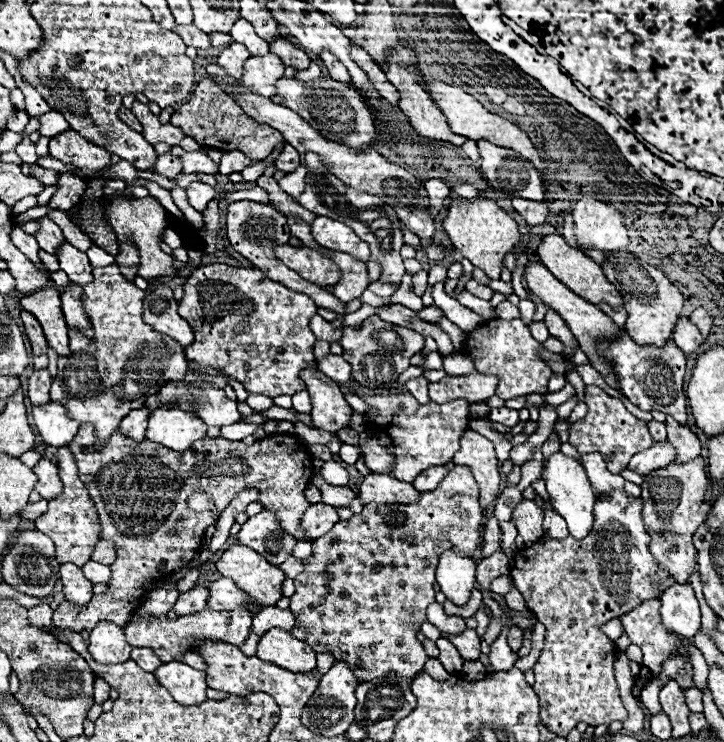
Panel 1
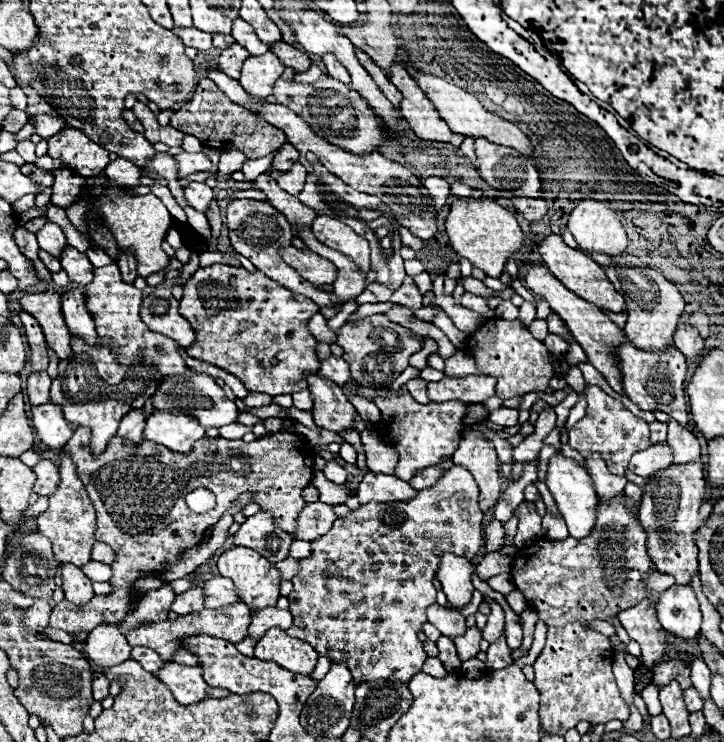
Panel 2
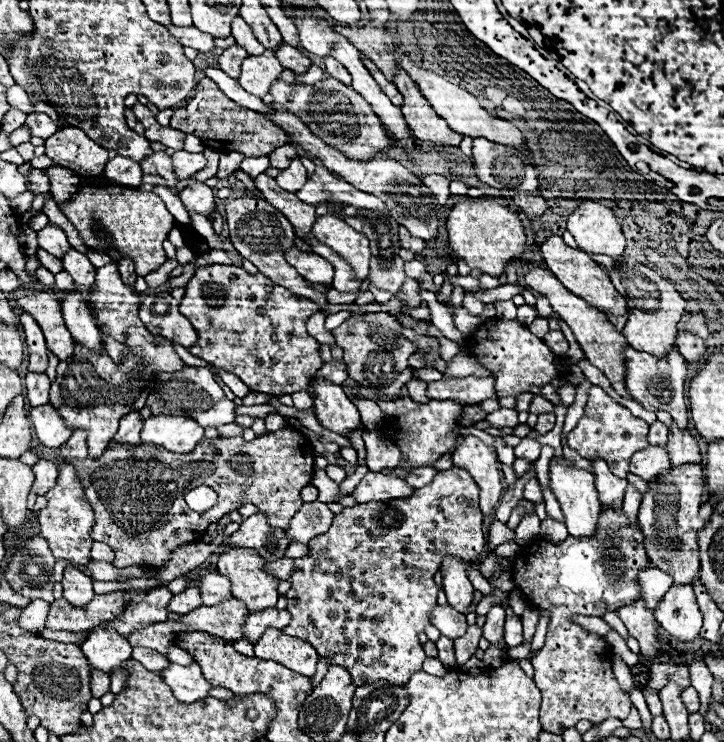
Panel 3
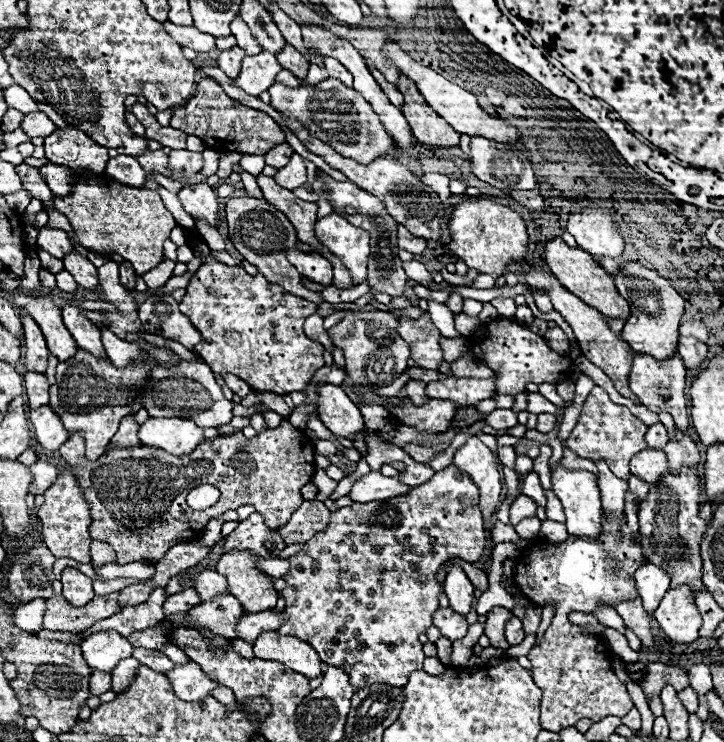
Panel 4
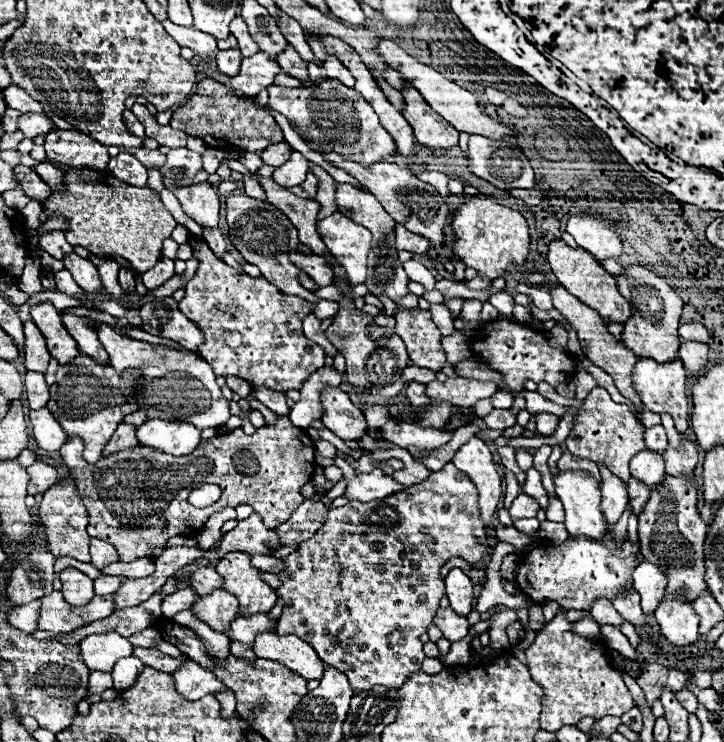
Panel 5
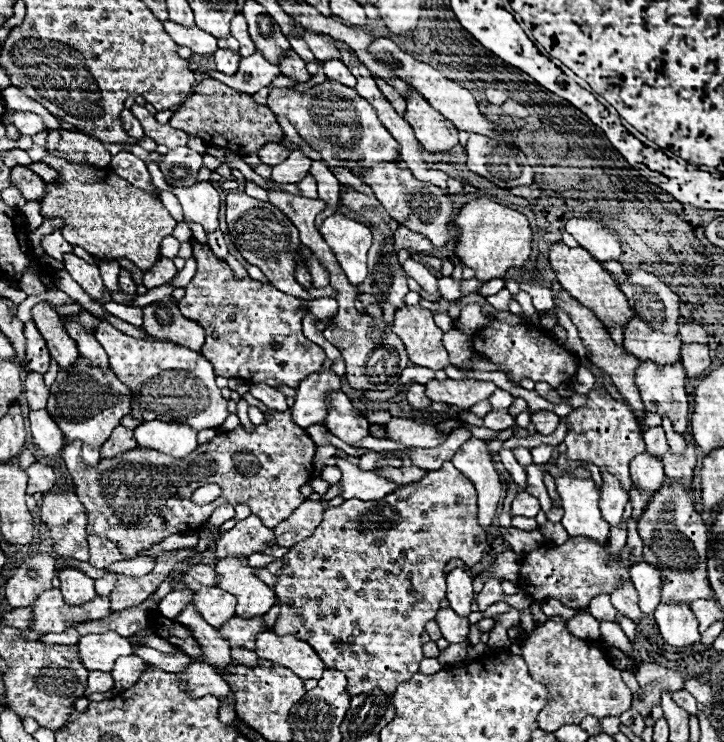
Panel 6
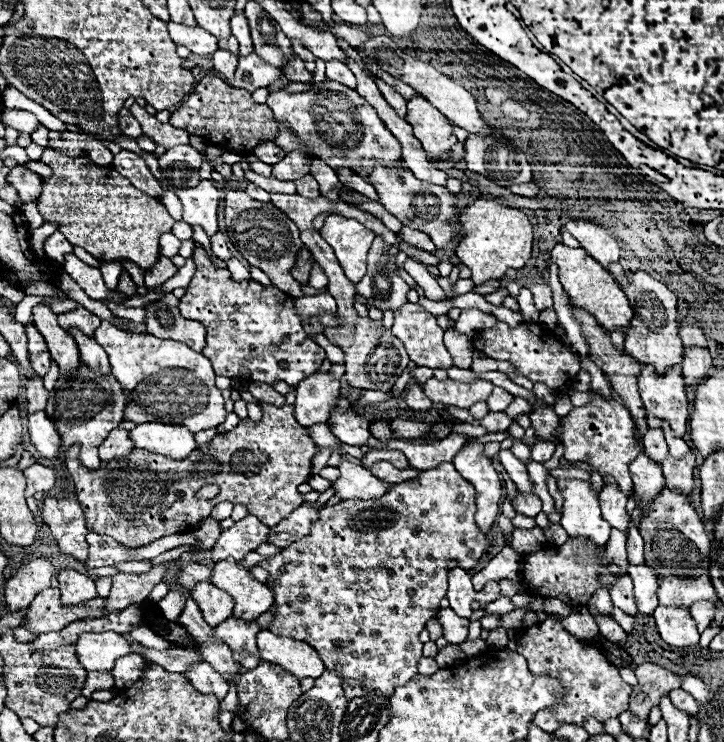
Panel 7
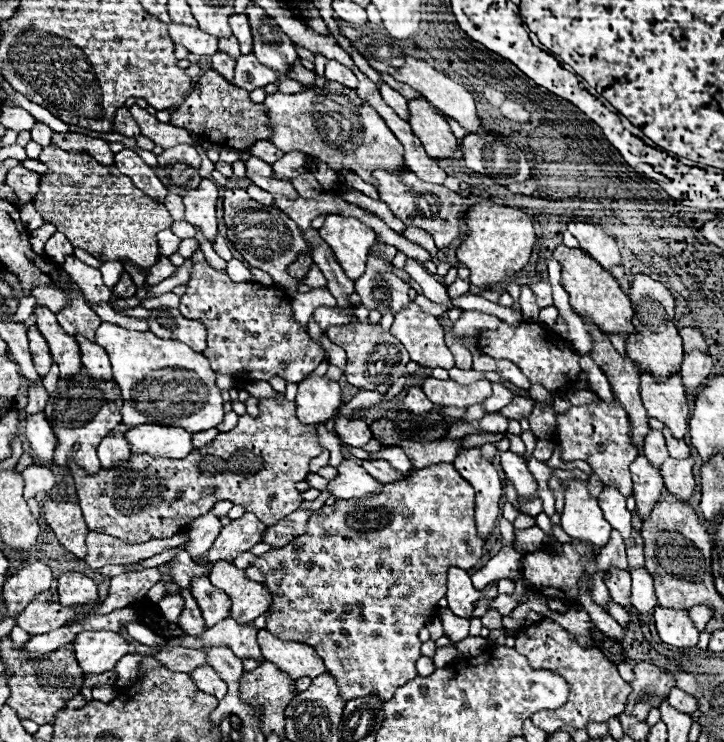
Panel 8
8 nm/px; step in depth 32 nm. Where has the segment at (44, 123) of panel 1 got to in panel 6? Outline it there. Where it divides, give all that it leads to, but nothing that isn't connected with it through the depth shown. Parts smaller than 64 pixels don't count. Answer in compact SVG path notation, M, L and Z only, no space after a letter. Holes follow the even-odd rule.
M12 112L12 114L4 114L2 120L10 120L20 134L28 134L28 136L34 136L36 132L42 132L46 130L44 122L32 114L32 112Z

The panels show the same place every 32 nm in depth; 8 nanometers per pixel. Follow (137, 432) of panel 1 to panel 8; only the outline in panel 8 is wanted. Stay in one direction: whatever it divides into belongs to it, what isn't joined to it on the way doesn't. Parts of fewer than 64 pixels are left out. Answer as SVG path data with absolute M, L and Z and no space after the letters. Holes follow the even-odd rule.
M124 434L106 436L98 444L98 458L100 458L102 470L112 470L118 466L118 462L130 460L130 448L128 448L128 442L124 440Z

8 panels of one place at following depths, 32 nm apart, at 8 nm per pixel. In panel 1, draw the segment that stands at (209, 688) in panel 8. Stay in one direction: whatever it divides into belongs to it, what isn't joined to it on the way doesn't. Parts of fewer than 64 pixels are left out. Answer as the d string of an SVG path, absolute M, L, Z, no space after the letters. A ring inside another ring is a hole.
M168 662L162 664L160 670L154 672L154 676L160 680L160 684L164 684L164 688L168 688L168 692L172 692L178 704L188 706L206 700L208 686L202 670L190 668L182 662Z

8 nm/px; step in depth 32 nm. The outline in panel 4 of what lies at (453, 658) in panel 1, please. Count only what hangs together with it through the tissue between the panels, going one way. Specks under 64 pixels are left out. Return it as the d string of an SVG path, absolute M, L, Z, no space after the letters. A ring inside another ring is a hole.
M440 638L440 640L436 642L436 646L438 646L438 658L448 666L450 652L452 652L452 642L450 642L448 638Z

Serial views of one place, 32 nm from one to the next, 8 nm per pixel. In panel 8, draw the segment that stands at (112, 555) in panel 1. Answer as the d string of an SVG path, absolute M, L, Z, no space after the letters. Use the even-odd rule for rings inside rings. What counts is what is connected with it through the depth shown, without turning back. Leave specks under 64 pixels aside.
M90 532L86 536L86 546L88 552L84 560L92 568L102 568L106 564L132 564L144 560L142 544L128 544L102 532Z

